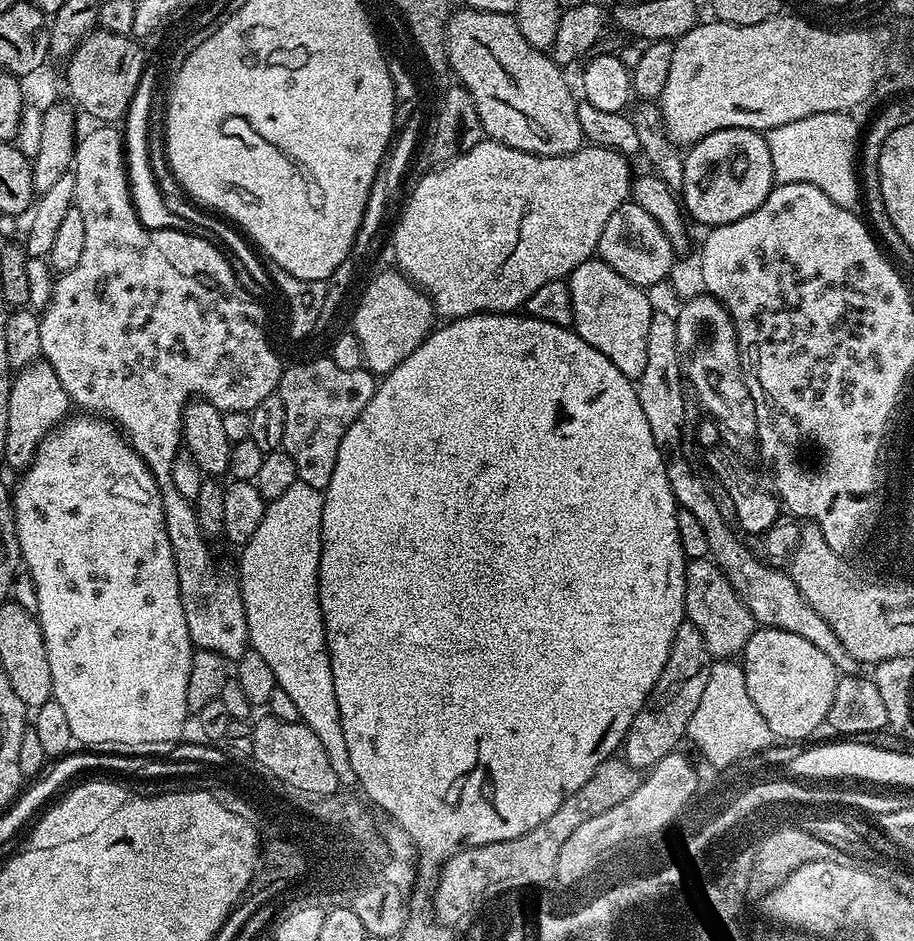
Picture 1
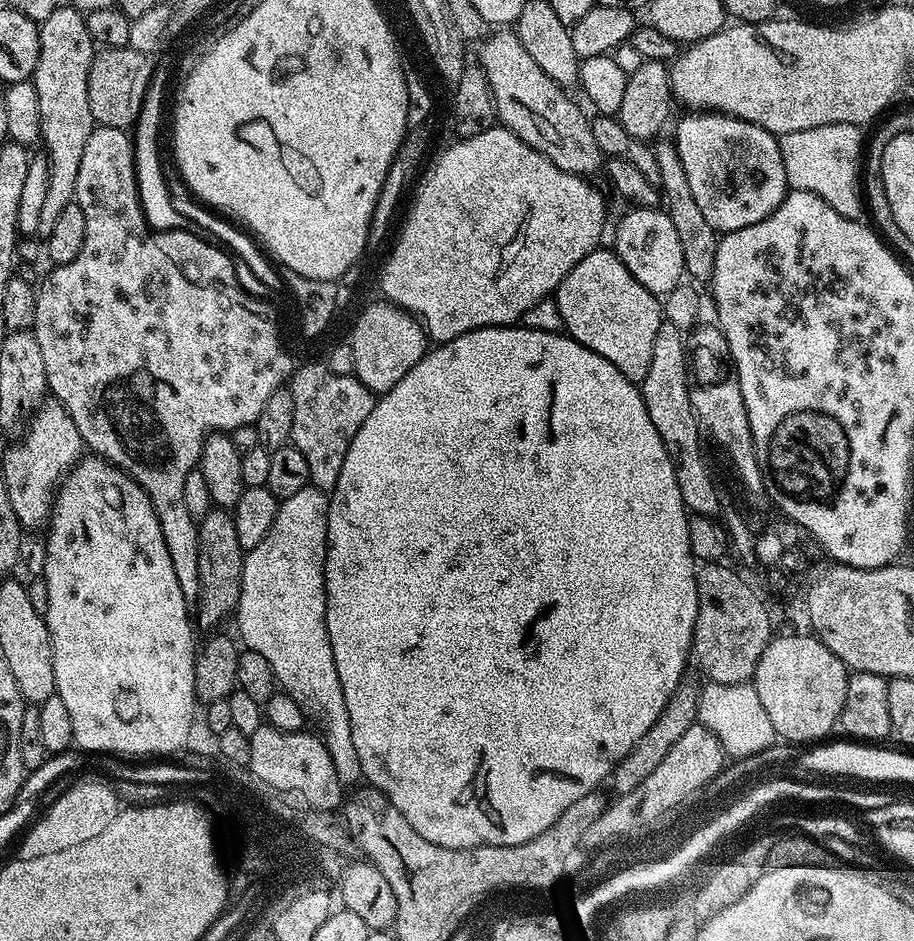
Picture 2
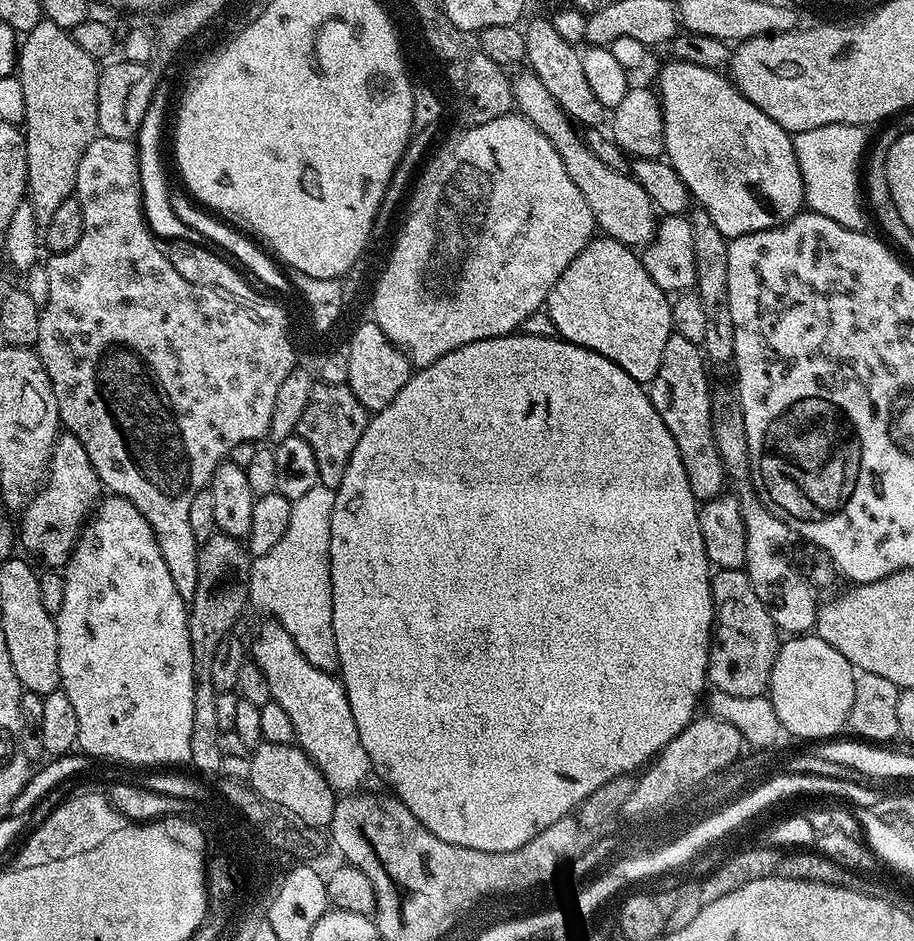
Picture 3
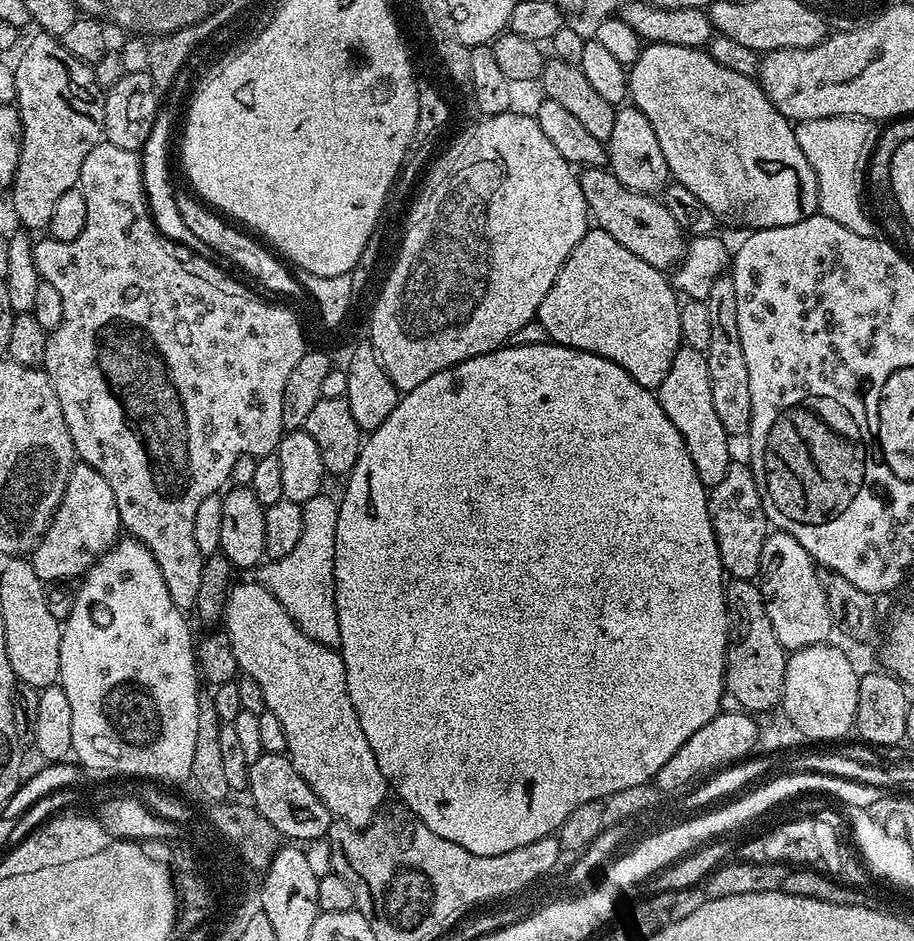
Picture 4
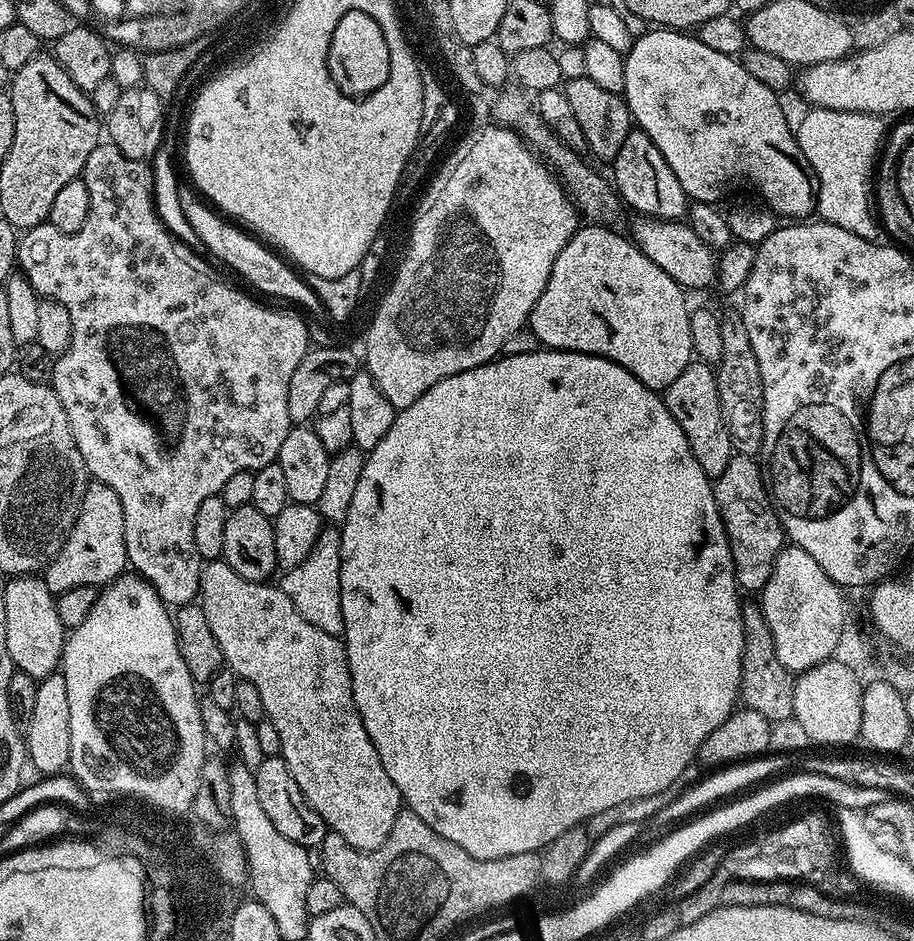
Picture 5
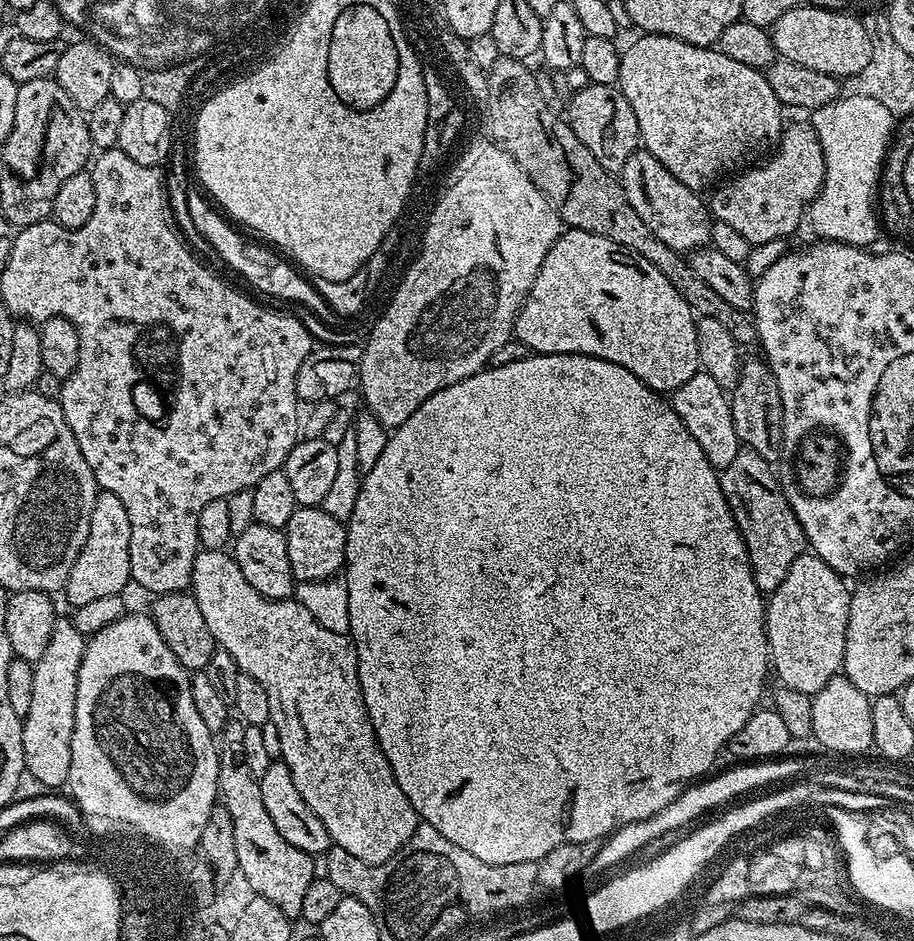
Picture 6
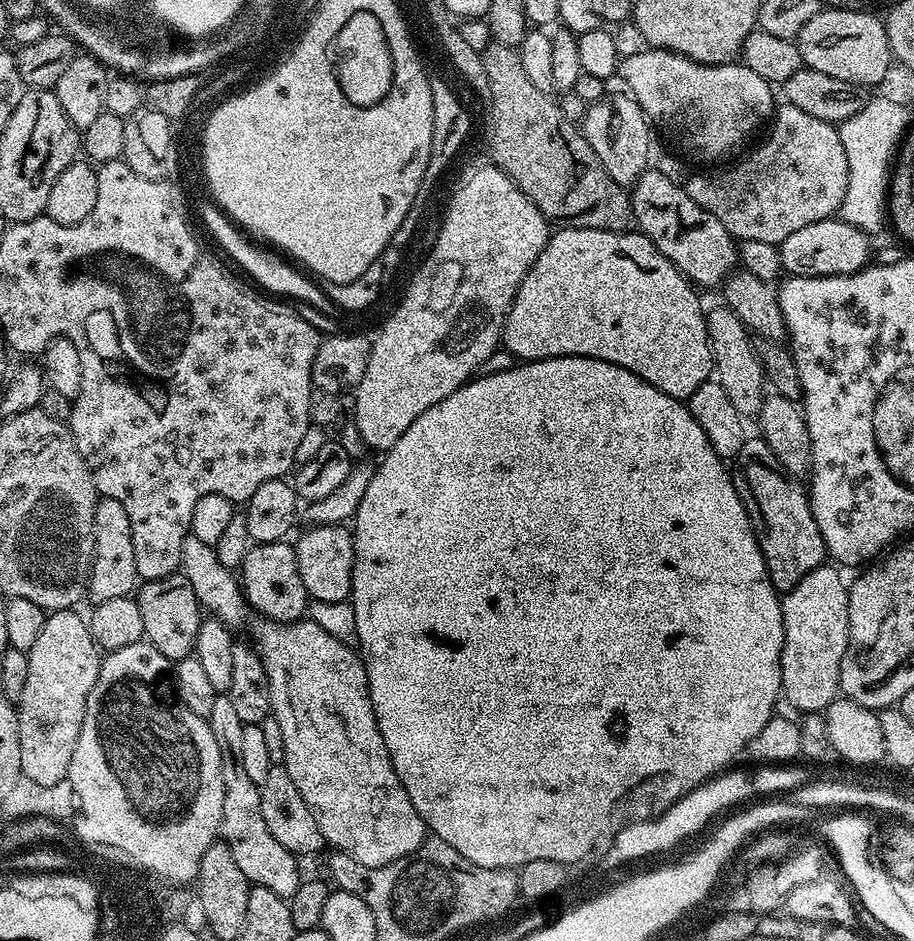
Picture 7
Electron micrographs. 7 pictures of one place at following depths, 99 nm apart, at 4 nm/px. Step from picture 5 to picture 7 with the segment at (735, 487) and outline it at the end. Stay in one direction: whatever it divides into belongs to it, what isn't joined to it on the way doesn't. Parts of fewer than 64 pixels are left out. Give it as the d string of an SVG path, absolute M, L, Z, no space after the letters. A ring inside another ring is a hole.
M762 438L755 439L745 439L730 471L738 498L742 498L742 506L746 506L746 514L762 550L770 582L777 593L783 594L798 586L810 570L825 563L822 530L818 530L818 522L814 522L812 503L808 501L805 485L780 465Z

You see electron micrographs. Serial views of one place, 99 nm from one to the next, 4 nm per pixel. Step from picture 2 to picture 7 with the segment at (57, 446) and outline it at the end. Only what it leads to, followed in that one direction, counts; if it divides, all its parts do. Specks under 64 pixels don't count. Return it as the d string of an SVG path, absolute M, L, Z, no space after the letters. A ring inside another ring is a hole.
M100 498L94 510L94 554L92 569L88 571L87 595L93 605L110 602L110 598L132 596L138 588L134 566L134 534L130 530L130 517L126 509L114 498Z

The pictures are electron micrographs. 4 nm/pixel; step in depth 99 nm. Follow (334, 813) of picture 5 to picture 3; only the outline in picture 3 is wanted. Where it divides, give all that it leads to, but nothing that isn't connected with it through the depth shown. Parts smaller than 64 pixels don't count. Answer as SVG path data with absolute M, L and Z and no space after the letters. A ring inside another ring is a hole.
M271 618L256 632L252 644L250 640L250 660L266 674L272 699L286 710L290 723L294 726L296 744L326 778L333 792L352 794L364 779L370 776L370 765L366 750L362 750L362 738L358 738L358 726L354 726L354 714L346 698L346 690L339 675L318 670L294 646L294 638L282 630L282 626Z

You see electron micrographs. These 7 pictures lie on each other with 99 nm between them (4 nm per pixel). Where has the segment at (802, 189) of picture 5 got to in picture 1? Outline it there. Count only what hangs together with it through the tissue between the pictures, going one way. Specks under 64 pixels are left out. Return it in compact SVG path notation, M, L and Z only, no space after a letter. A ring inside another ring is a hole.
M749 128L718 130L714 134L706 134L706 138L687 149L682 204L687 215L700 224L715 226L738 222L738 218L746 218L746 214L758 210L758 206L766 202L775 178L765 133Z

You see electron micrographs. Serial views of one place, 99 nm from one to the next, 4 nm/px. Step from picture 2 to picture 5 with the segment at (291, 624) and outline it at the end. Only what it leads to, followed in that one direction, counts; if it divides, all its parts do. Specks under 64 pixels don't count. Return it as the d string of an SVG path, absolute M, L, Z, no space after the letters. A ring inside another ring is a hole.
M321 527L320 537L312 553L298 566L287 569L283 573L282 587L286 598L298 606L298 614L306 618L306 622L314 622L318 630L326 630L326 634L343 637L342 594L340 593L340 528Z

